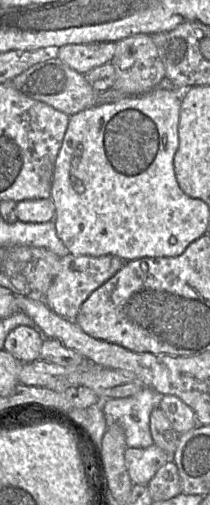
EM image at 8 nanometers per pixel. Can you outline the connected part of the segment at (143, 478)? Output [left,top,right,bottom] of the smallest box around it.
[125,443,171,485]

